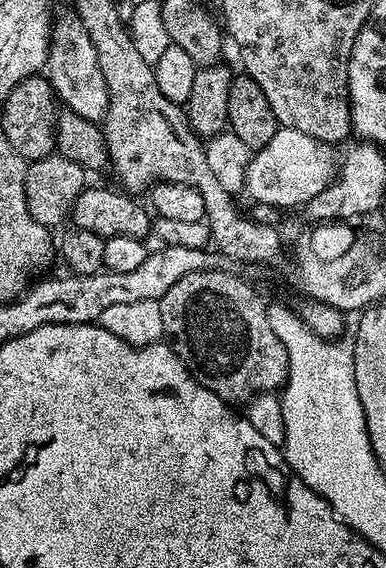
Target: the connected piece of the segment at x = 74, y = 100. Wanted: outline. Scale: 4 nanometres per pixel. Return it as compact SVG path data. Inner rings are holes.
M70 17L58 23L56 20L47 52L47 78L68 110L84 119L104 120L109 104L107 81L103 81L103 71L99 69L99 59L95 57L95 45L91 45L91 37L87 37L87 29L83 29L80 19Z

